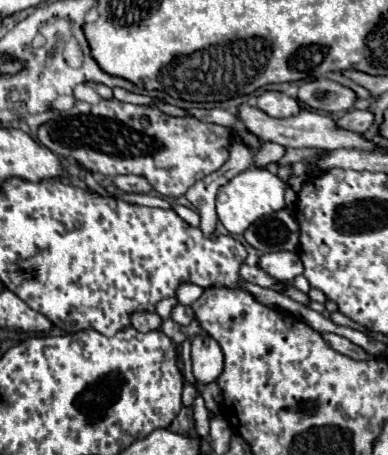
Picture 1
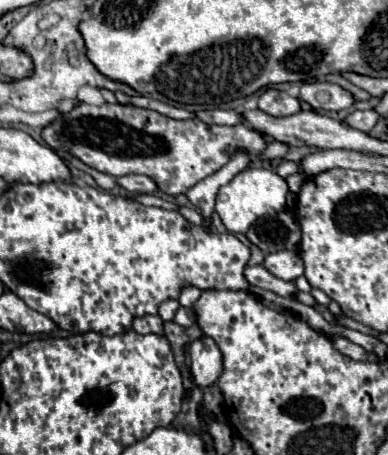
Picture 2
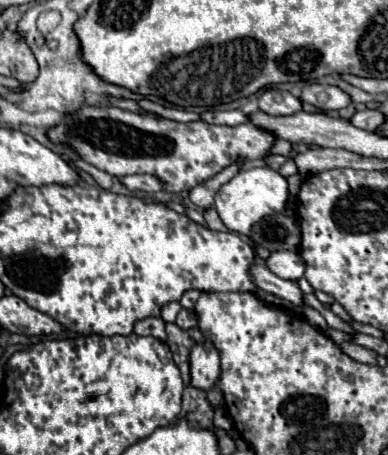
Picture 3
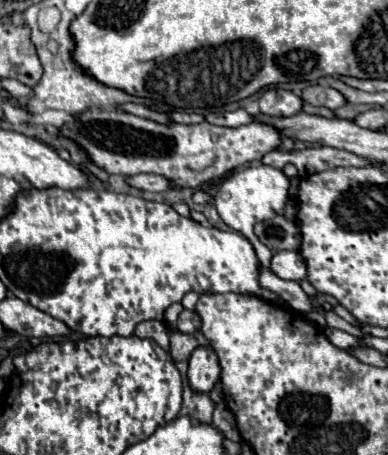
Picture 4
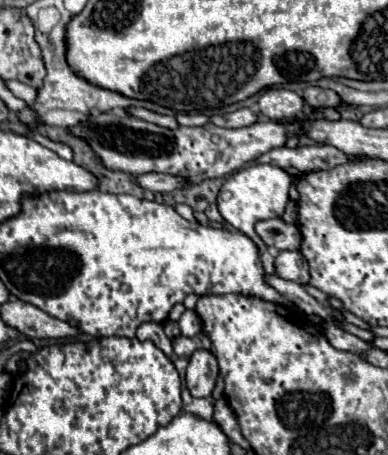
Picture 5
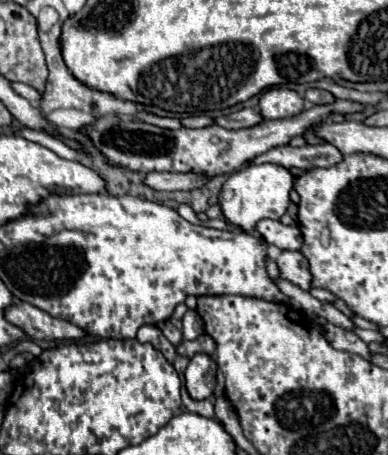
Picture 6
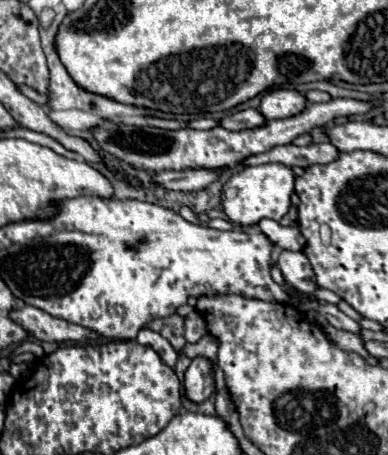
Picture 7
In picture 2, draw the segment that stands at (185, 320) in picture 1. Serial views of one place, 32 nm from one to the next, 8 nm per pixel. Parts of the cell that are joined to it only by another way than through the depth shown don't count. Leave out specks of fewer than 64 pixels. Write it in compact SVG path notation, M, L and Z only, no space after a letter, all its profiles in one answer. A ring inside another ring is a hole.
M180 306L180 308L176 310L176 314L174 314L174 322L180 324L180 326L184 326L184 328L188 328L188 326L192 326L192 324L196 322L196 314L194 314L192 308Z

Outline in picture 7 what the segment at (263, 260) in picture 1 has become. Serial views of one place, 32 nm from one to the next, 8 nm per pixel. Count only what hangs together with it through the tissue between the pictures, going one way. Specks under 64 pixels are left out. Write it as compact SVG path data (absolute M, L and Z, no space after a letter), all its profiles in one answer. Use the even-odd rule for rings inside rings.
M284 250L278 258L278 268L282 270L282 276L288 284L298 288L300 292L312 294L316 290L316 278L312 272L312 266L308 258L302 252L290 252Z

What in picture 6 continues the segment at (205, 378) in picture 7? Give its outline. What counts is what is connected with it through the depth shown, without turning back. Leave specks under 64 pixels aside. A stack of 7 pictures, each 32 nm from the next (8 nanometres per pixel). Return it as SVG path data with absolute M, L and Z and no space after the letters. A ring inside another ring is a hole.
M194 354L186 368L186 390L194 400L212 396L216 384L216 360L208 354Z

